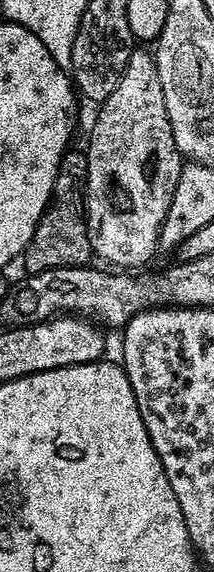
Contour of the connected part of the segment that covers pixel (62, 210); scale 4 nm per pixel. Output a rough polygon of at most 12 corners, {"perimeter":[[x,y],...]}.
{"perimeter":[[59,179],[24,251],[25,273],[95,254],[82,186]]}

